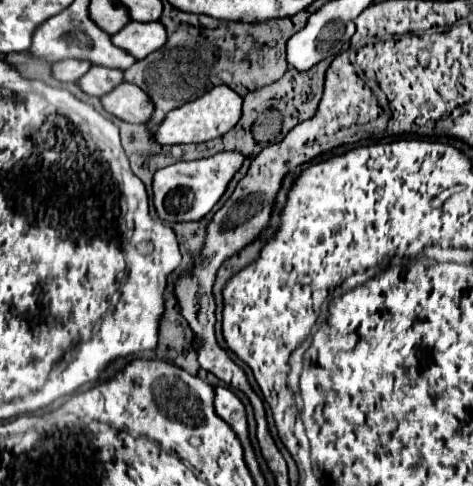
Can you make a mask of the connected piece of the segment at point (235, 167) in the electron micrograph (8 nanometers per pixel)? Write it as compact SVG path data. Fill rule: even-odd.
M218 152L210 158L176 162L160 168L154 178L154 206L162 220L166 222L188 222L206 216L226 192L226 186L240 170L244 162L242 152Z

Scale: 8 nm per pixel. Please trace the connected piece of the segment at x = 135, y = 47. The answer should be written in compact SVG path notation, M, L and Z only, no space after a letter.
M160 20L156 22L128 22L118 34L112 36L116 46L124 46L136 58L144 58L156 50L160 50L168 40L168 32Z

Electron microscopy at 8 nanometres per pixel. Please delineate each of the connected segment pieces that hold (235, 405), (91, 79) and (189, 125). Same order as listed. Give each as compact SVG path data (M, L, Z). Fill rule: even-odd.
M222 386L216 388L216 412L232 426L232 430L236 430L236 434L240 434L240 438L248 436L246 408L232 390Z
M92 66L80 80L80 88L92 96L104 96L114 90L118 84L124 82L124 70L120 68L106 68L106 66Z
M214 86L212 90L208 90L202 98L196 98L172 112L168 112L168 116L164 118L164 122L160 124L158 132L156 132L156 140L160 140L162 144L198 144L198 142L208 142L214 140L222 134L226 134L228 130L232 130L238 120L242 116L242 96L236 94L236 90L232 90L230 86Z

